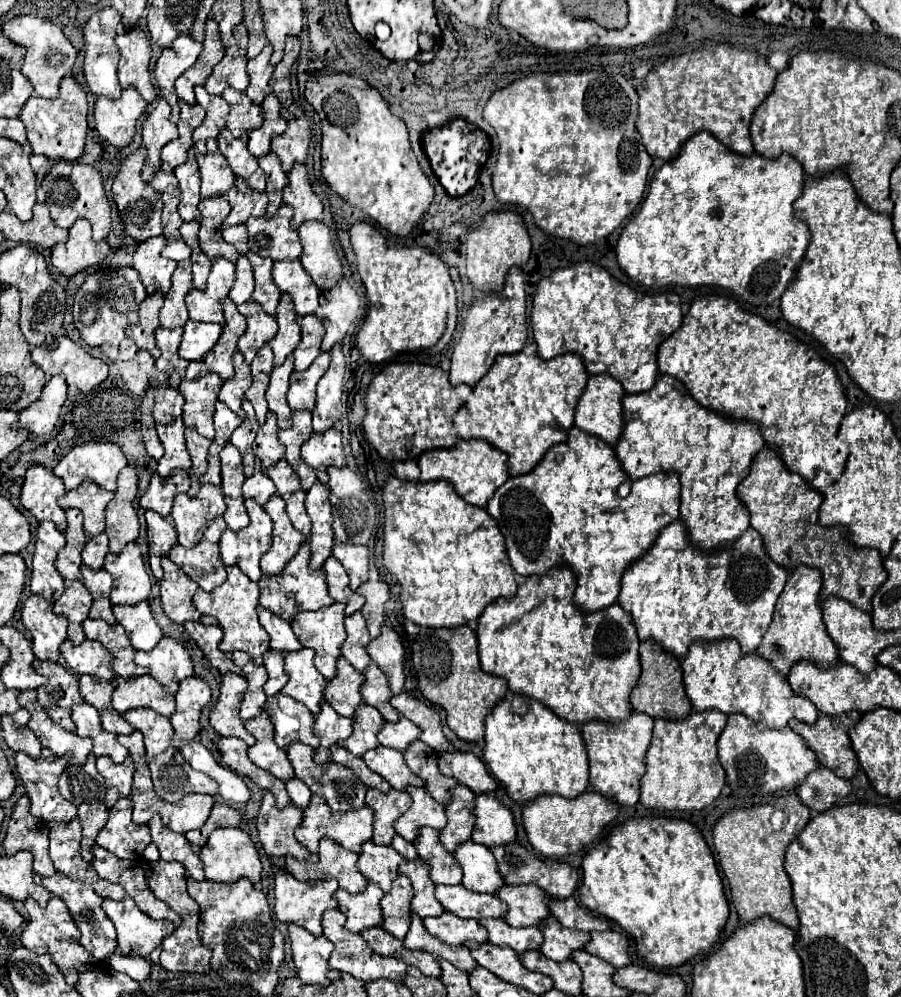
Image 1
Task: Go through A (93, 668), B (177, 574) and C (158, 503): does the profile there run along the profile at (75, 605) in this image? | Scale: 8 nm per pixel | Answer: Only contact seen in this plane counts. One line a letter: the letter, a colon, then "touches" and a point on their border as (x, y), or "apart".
A: touches (74, 643)
B: apart
C: apart

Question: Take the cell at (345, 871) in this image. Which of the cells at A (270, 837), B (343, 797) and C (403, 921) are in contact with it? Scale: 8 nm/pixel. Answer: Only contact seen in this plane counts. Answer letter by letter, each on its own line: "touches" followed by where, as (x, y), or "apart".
A: touches (303, 860)
B: apart
C: apart

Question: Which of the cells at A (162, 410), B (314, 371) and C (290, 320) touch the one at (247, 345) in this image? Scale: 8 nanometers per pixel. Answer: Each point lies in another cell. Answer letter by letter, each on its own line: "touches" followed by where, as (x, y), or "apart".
A: apart
B: apart
C: touches (277, 330)

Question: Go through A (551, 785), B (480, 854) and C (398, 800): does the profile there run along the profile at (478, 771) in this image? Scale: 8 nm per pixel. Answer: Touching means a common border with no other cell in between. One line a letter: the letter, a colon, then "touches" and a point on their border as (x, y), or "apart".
A: touches (489, 771)
B: apart
C: apart

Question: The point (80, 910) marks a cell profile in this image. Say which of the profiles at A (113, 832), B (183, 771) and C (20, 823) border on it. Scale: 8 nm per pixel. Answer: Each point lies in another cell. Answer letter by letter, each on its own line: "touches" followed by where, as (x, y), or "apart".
A: apart
B: apart
C: touches (45, 875)

